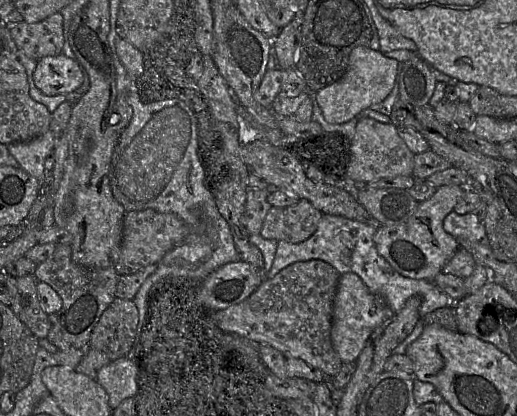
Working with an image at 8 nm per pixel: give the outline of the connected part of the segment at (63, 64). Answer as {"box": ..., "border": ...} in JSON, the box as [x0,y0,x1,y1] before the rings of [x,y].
{"box":[33,53,83,96],"border":[[[63,53],[38,60],[33,74],[35,86],[47,96],[76,91],[83,82],[78,63]]]}

